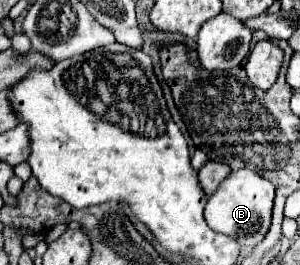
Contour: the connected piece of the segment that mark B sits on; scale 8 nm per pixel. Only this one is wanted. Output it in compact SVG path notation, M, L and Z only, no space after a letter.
M232 170L218 190L208 198L204 208L206 224L218 232L226 234L242 246L256 246L270 228L272 216L272 202L274 202L274 186L266 178L254 174L252 170Z

